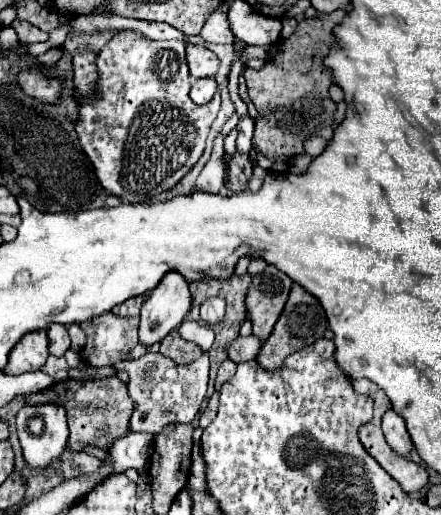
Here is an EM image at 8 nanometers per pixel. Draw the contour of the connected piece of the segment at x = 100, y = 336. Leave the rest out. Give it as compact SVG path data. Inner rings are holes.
M111 311L95 317L91 323L81 323L81 329L87 333L87 345L81 351L81 357L93 367L115 365L117 361L125 361L129 351L137 345L137 325L139 317L117 317Z

